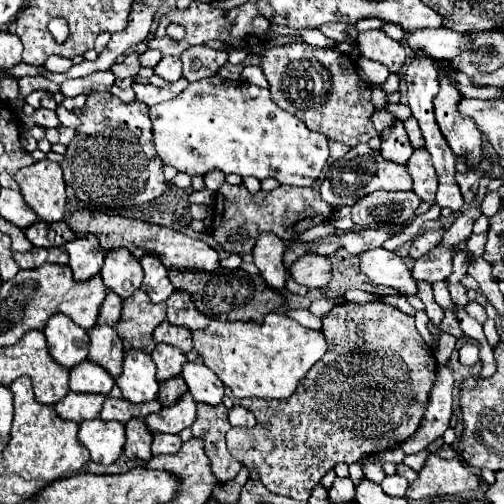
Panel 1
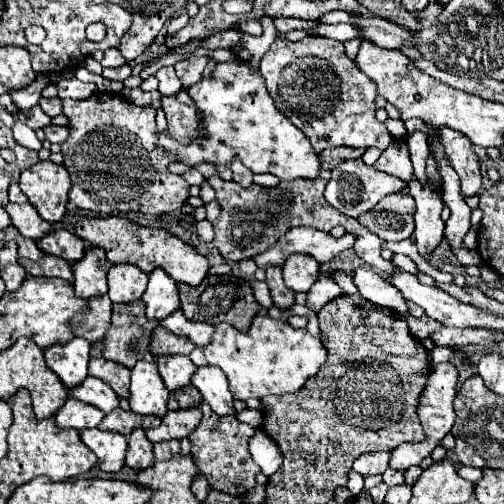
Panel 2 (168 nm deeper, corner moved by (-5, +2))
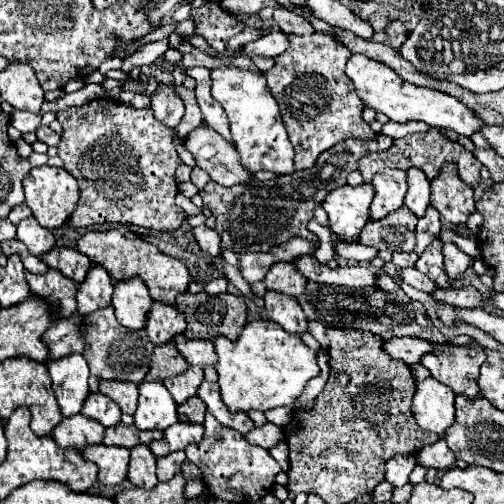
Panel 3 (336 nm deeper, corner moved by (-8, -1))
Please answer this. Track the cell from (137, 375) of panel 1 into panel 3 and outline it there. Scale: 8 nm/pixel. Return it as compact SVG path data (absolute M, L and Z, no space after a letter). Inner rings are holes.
M142 381L138 385L140 399L138 409L134 413L134 425L142 431L146 429L160 429L174 425L178 421L176 415L176 401L168 393L162 381Z

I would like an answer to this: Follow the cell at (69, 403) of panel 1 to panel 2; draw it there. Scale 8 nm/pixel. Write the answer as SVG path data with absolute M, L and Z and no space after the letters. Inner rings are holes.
M69 398L59 412L55 414L55 426L57 428L73 428L77 432L85 428L95 428L103 420L105 414L99 414L95 406L87 406L83 402L77 402L75 398Z

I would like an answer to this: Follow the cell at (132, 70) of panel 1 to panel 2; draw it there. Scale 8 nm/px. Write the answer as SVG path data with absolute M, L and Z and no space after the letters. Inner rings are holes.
M125 64L121 68L103 68L103 78L109 78L109 80L125 80L131 76L131 68Z

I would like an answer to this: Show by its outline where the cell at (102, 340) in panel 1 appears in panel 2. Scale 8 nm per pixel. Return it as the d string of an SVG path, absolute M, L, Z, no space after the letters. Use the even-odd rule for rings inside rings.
M101 342L93 344L91 348L91 362L89 362L89 376L95 376L103 382L107 382L119 398L129 398L129 368L117 366L113 362L105 362L101 358Z

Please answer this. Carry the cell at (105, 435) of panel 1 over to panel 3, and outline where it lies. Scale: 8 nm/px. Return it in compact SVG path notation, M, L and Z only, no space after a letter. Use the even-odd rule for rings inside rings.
M90 445L84 449L84 459L94 461L98 465L98 479L104 485L118 485L126 479L128 473L128 449L108 447L108 445Z

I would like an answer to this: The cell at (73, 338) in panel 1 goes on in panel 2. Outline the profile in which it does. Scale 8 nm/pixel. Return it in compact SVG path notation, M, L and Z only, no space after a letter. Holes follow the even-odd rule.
M73 338L65 346L53 346L45 350L47 366L59 376L69 392L87 378L89 350L91 346L83 338Z

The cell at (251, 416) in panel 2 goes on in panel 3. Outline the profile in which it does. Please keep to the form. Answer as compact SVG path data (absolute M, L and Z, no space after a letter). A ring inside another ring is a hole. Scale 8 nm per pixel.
M266 421L266 423L260 425L260 427L254 427L254 429L246 435L248 441L252 441L252 443L264 447L264 449L274 447L278 441L282 441L282 437L284 437L282 427L270 423L270 421Z

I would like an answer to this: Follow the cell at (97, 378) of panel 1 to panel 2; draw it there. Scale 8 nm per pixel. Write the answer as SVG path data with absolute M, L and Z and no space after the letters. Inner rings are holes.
M87 376L85 382L77 390L73 390L71 396L85 404L99 408L103 414L109 414L115 408L119 408L119 398L113 392L113 388L105 386L105 382L101 382L99 378L93 378L93 376Z

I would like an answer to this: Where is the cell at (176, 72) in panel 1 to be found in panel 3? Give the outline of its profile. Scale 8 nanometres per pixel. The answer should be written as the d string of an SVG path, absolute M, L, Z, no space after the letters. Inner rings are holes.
M172 83L162 85L154 95L152 95L152 103L150 103L156 119L160 119L166 127L174 129L182 115L184 115L184 103L180 99L180 95L176 93Z

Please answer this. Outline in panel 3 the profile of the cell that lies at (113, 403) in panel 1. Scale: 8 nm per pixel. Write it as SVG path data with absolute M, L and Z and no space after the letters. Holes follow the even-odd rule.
M118 423L114 425L112 429L106 429L104 433L104 445L120 445L120 447L126 447L126 449L132 449L140 443L150 443L152 439L160 439L164 433L160 431L140 431L136 429L136 425L124 425L124 423Z

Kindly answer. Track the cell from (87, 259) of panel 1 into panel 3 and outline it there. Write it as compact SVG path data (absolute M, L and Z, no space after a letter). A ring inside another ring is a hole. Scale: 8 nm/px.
M92 265L88 271L88 277L78 285L78 313L88 315L96 309L108 307L112 301L112 277L108 277L108 271L104 267Z

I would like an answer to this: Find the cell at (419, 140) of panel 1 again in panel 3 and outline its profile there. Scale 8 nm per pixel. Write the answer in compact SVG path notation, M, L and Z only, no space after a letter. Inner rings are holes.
M408 169L408 193L404 199L404 205L412 209L418 217L424 215L430 201L430 181L420 173L420 169Z

